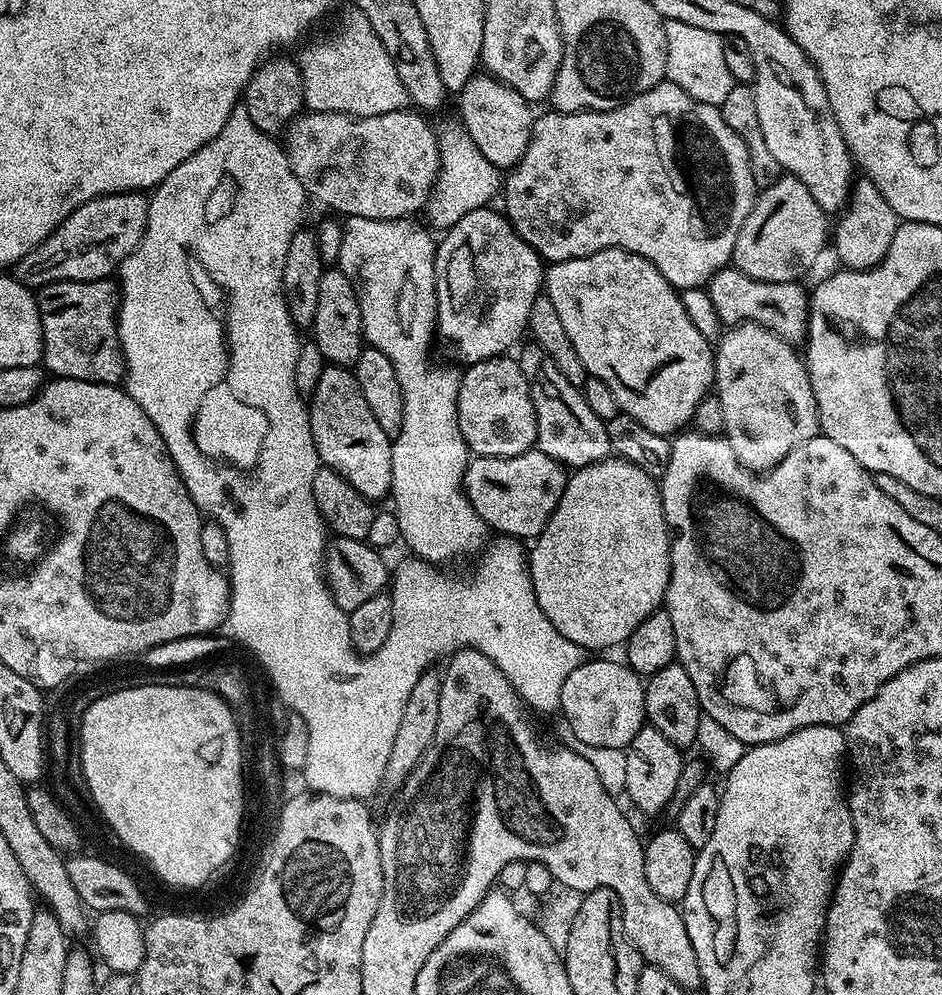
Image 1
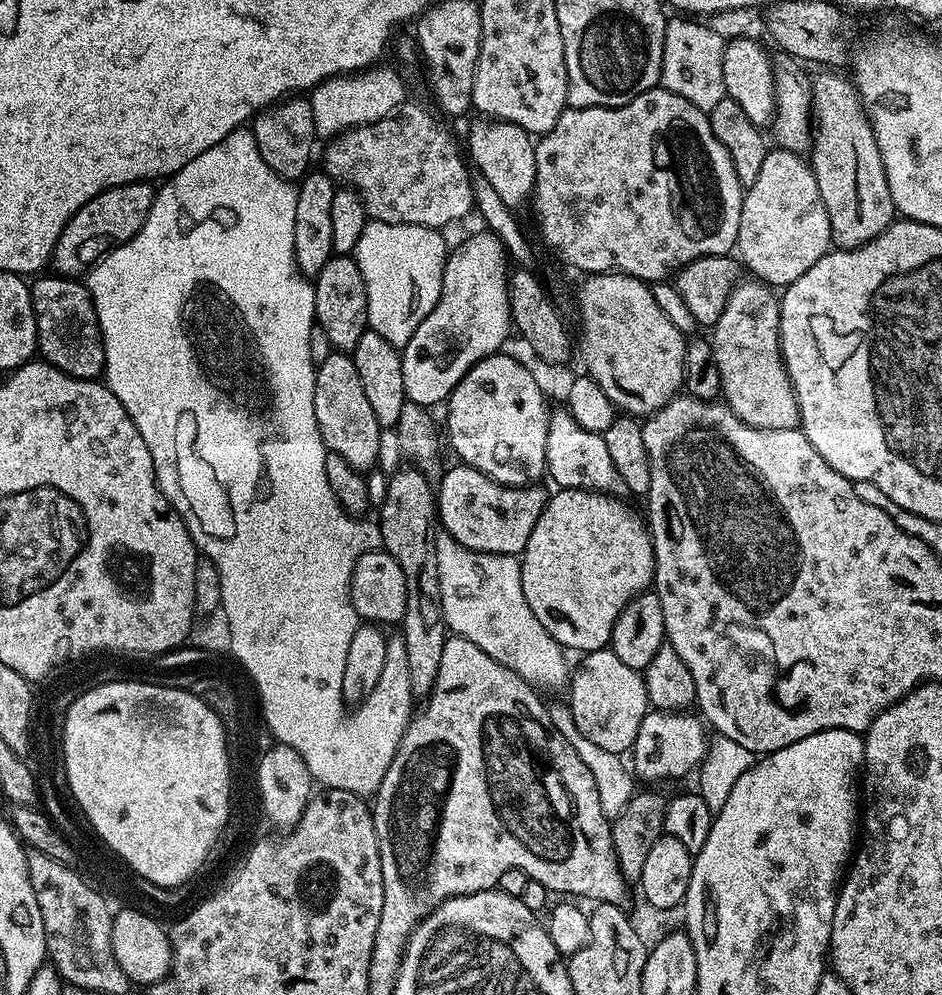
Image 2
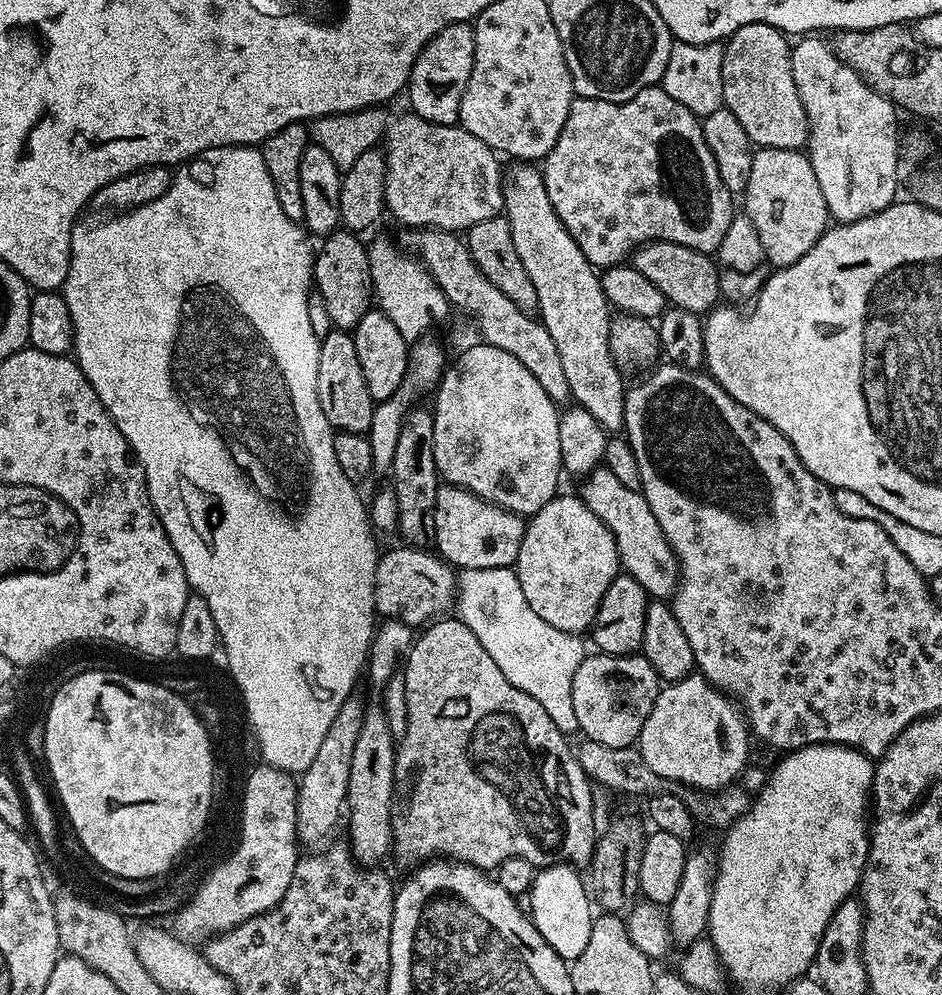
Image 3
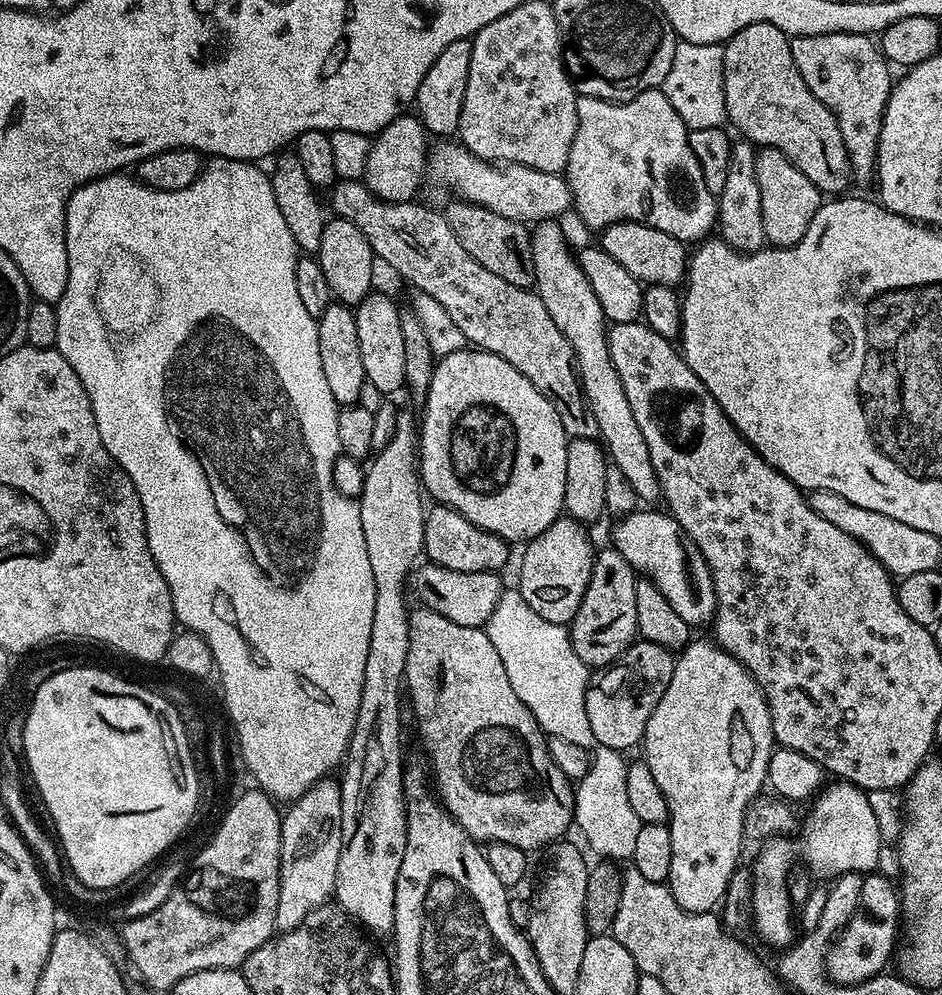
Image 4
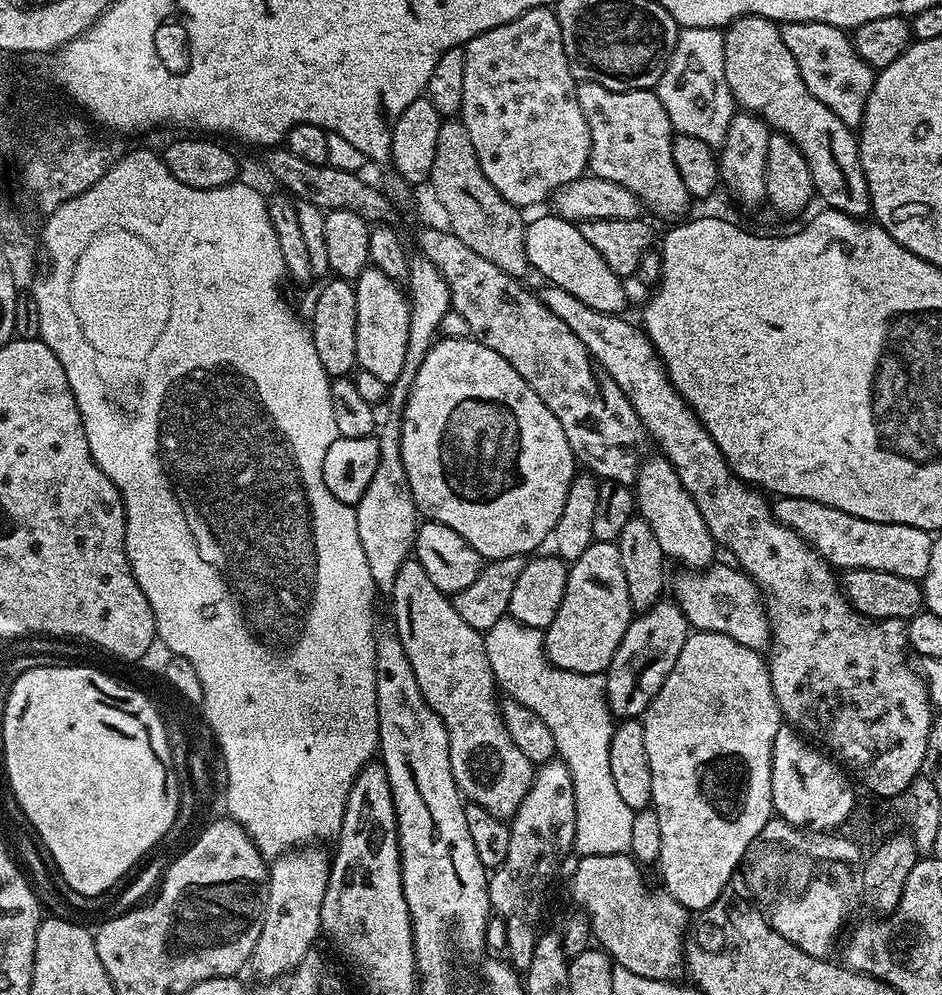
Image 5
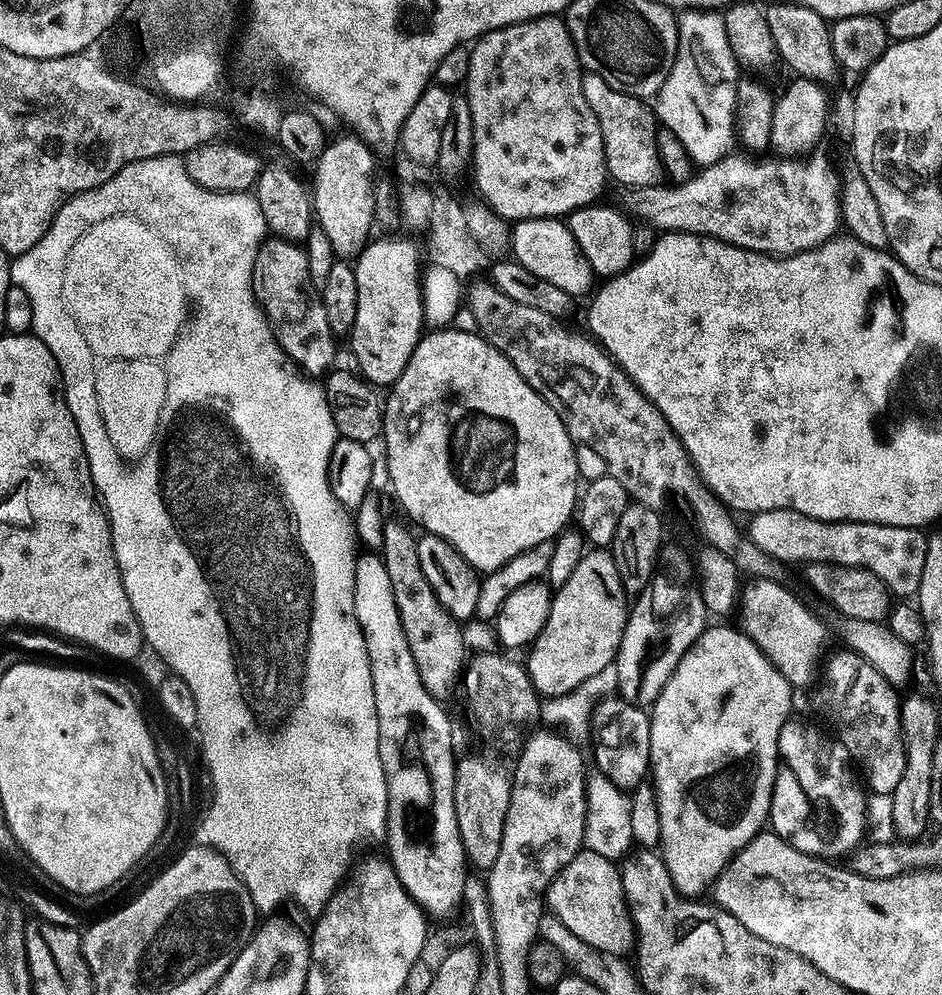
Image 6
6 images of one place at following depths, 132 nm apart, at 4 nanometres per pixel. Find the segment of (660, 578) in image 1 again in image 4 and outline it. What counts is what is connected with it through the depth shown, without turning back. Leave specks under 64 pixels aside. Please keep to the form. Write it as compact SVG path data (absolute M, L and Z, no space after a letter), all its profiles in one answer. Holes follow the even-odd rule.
M561 518L523 545L524 557L520 560L518 591L522 598L526 598L530 610L551 624L571 625L582 594L586 592L594 547L584 532L587 532L585 525L580 521Z

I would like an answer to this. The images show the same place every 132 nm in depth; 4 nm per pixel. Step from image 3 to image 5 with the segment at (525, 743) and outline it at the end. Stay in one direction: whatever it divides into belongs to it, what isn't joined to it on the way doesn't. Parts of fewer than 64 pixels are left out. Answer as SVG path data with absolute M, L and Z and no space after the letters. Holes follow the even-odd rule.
M415 558L402 562L402 570L394 578L394 586L390 593L392 599L392 616L396 619L395 635L400 637L406 650L406 658L410 658L410 666L414 666L414 676L418 678L418 686L429 706L442 718L450 738L450 768L454 774L454 782L460 788L461 797L471 803L482 806L490 814L501 818L510 818L518 810L522 798L532 785L534 765L522 750L514 744L514 738L504 725L504 713L501 701L496 701L498 685L490 668L490 658L486 658L486 646L481 633L474 626L462 622L462 614L452 605L451 599L430 582L426 570Z

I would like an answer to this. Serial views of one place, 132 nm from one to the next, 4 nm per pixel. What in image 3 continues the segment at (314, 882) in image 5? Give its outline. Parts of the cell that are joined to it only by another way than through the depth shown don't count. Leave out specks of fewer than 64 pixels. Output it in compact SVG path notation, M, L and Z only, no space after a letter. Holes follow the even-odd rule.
M353 694L342 702L342 710L330 722L330 730L326 730L326 738L322 738L322 746L318 746L318 754L314 754L314 762L299 773L296 790L296 838L305 849L323 850L333 843L332 835L336 827L341 827L342 813L348 799L348 783L350 782L350 762L354 758L354 745L358 742L358 734L362 731L365 701Z

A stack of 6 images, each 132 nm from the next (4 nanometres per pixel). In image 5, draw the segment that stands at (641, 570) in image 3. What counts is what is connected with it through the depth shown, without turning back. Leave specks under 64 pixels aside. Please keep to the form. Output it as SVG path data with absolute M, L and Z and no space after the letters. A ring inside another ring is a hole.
M716 562L703 570L680 570L682 572L677 574L676 581L673 584L671 581L671 595L674 597L676 605L684 611L684 616L687 617L689 625L695 631L726 634L726 638L734 638L734 642L747 648L767 649L770 644L768 609L764 606L760 587L745 572L740 571L739 567L728 564Z

